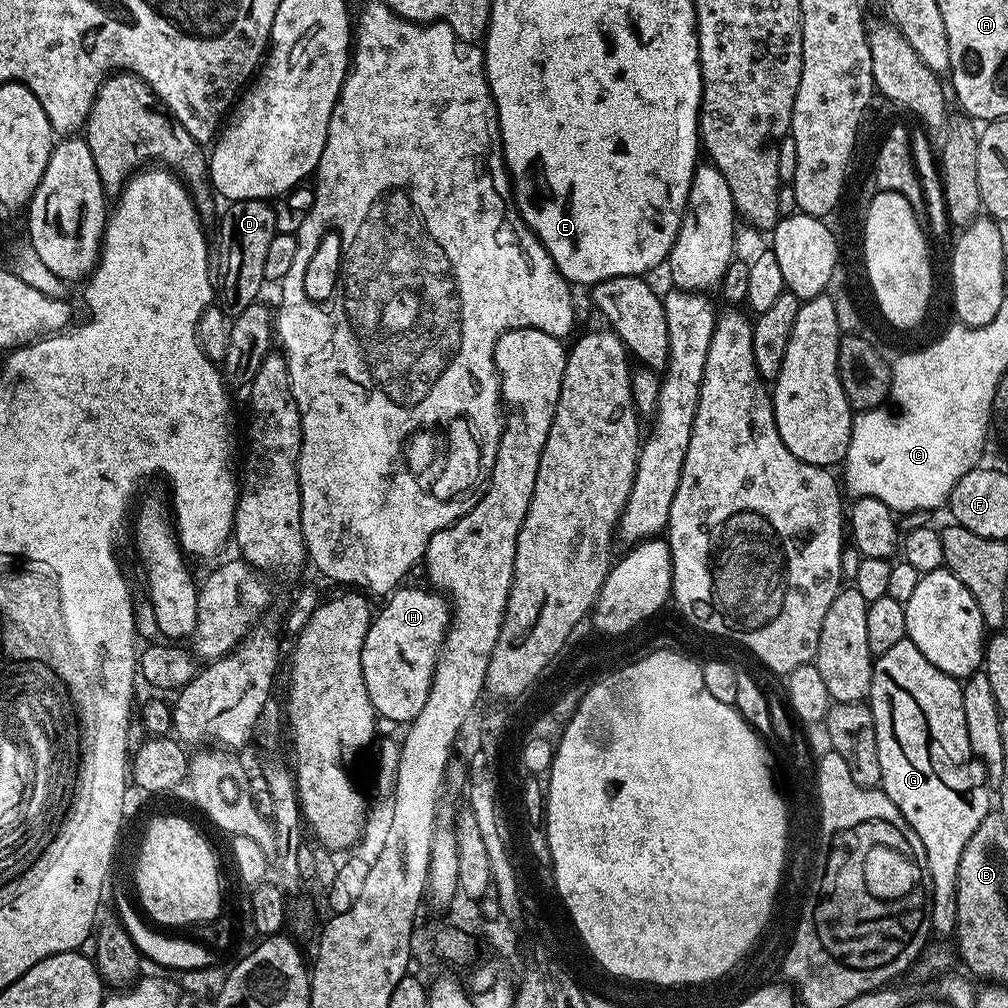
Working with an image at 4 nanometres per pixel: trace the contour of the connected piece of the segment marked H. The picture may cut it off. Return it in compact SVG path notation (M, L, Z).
M401 586L383 601L384 609L373 615L372 625L364 633L362 646L362 678L366 682L366 694L377 717L393 720L401 726L407 725L426 706L430 686L434 678L436 663L444 639L448 637L448 626L452 623L452 609L449 601L431 587L408 588Z

